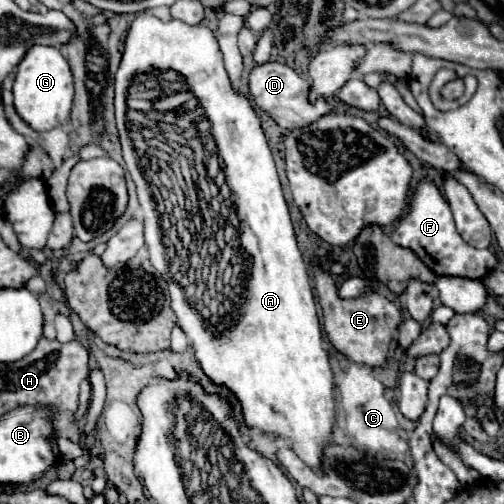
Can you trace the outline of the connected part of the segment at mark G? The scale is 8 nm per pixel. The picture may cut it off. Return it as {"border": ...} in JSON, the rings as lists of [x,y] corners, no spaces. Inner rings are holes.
{"border":[[[32,46],[22,58],[14,80],[14,108],[18,116],[36,132],[48,132],[70,118],[74,80],[68,62],[54,46]]]}

